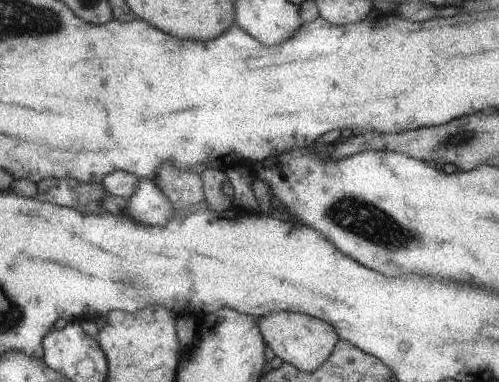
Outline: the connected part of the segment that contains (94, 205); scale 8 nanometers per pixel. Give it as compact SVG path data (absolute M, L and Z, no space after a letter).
M46 178L35 185L35 198L42 203L76 209L82 215L102 215L107 212L101 206L101 201L110 193L104 191L101 182L84 183L74 179Z

